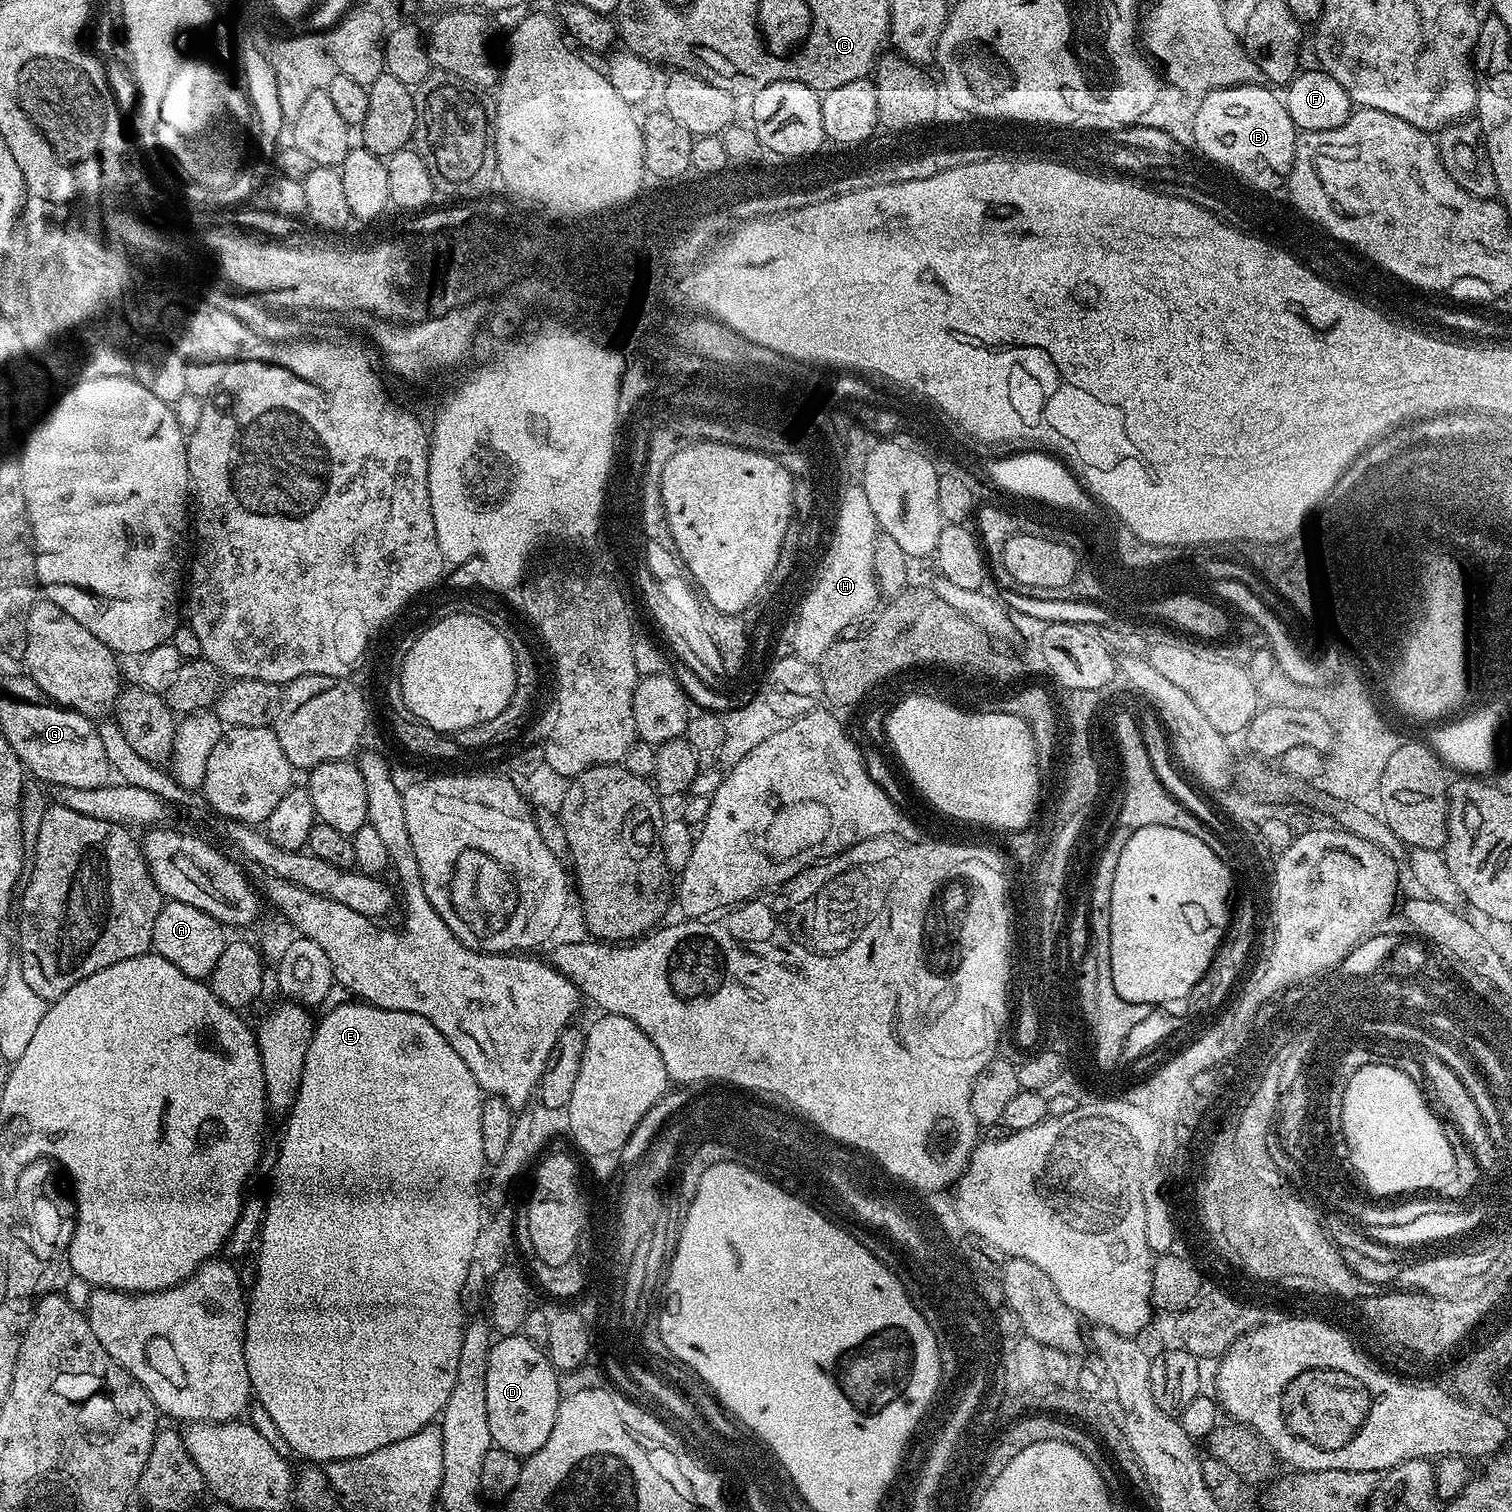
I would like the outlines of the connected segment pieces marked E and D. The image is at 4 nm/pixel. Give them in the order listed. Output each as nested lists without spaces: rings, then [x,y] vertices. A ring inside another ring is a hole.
[[[351,1002],[352,1004],[340,1004],[332,1008],[321,1020],[315,1021],[312,1029],[312,1041],[306,1050],[306,1062],[302,1066],[302,1078],[296,1100],[292,1104],[292,1111],[287,1113],[288,1125],[284,1128],[284,1137],[278,1141],[279,1152],[277,1164],[270,1175],[272,1185],[268,1188],[266,1203],[264,1206],[264,1218],[260,1226],[260,1239],[258,1251],[255,1253],[256,1280],[250,1285],[250,1291],[246,1296],[248,1317],[244,1323],[244,1353],[246,1354],[246,1370],[250,1374],[252,1391],[255,1399],[260,1400],[266,1415],[272,1419],[276,1432],[304,1459],[304,1462],[331,1462],[333,1460],[349,1460],[350,1458],[362,1458],[362,1454],[370,1454],[374,1450],[382,1450],[382,1446],[390,1446],[390,1442],[398,1442],[402,1438],[410,1438],[410,1434],[416,1434],[427,1424],[433,1423],[444,1411],[447,1399],[454,1390],[456,1373],[456,1348],[460,1348],[460,1296],[463,1284],[466,1282],[467,1268],[474,1262],[472,1256],[476,1252],[476,1244],[480,1239],[480,1213],[482,1211],[482,1183],[480,1179],[486,1176],[486,1161],[482,1154],[482,1106],[485,1097],[482,1095],[474,1074],[470,1074],[470,1066],[458,1058],[458,1050],[442,1038],[442,1034],[429,1020],[418,1014],[399,1012],[398,1010],[386,1010],[375,1008],[373,1004],[363,1002]]]
[[[519,1334],[496,1348],[486,1373],[486,1413],[495,1447],[521,1458],[542,1450],[554,1430],[561,1399],[560,1376],[541,1345]]]

